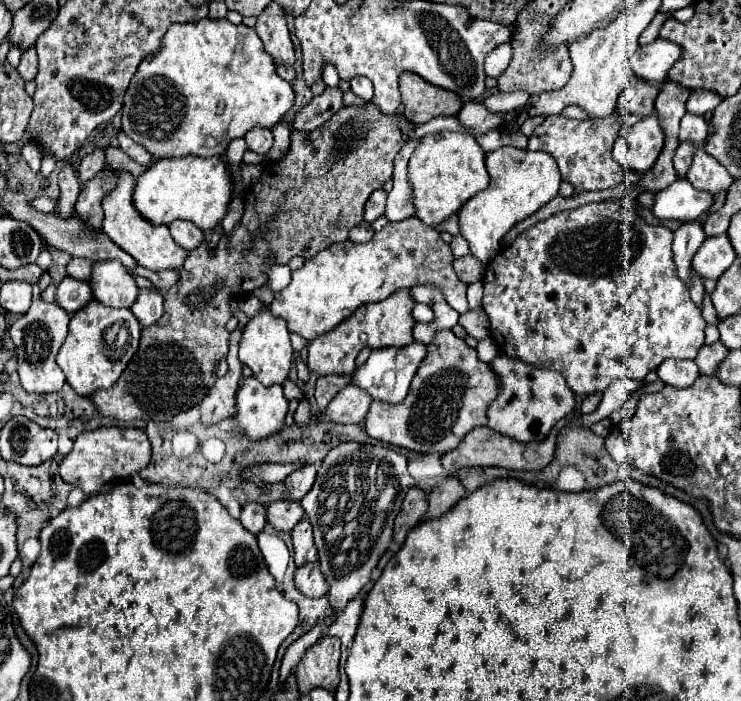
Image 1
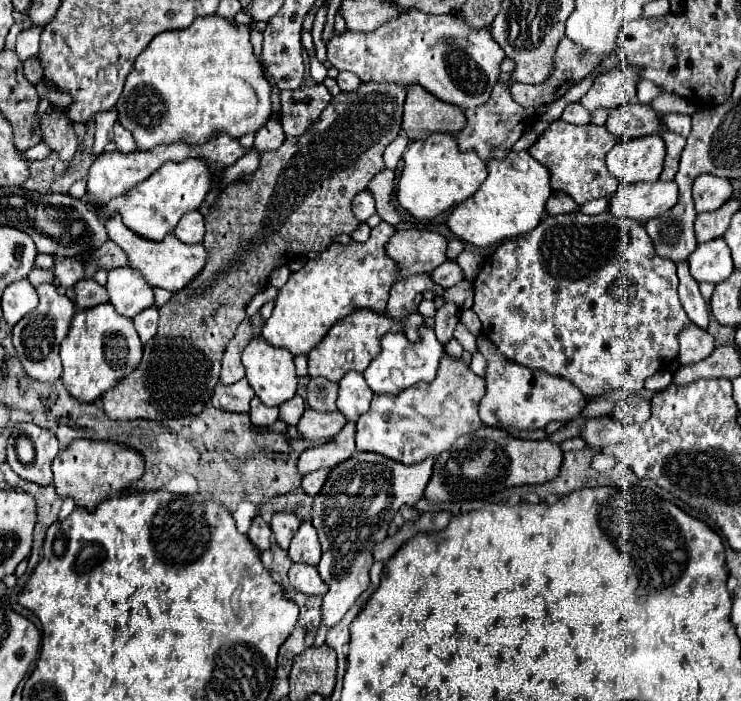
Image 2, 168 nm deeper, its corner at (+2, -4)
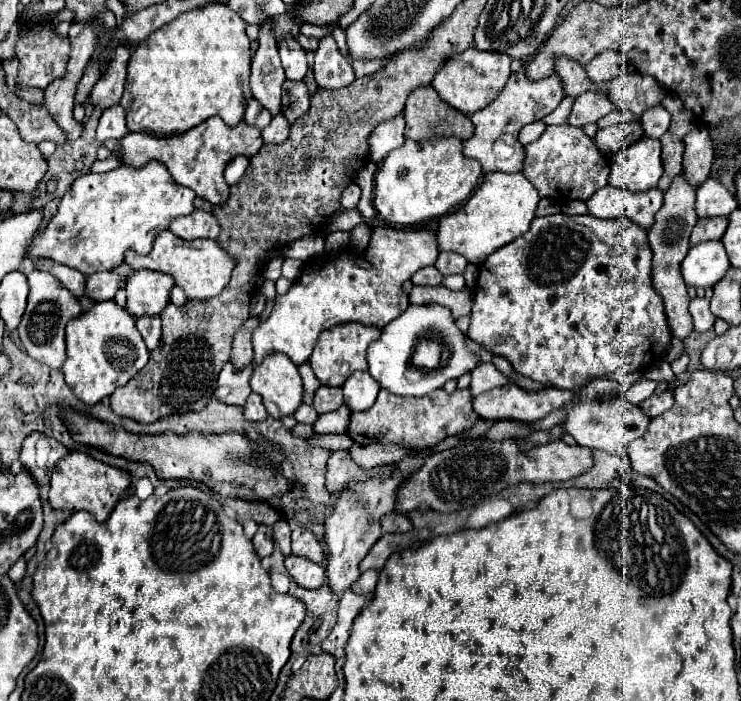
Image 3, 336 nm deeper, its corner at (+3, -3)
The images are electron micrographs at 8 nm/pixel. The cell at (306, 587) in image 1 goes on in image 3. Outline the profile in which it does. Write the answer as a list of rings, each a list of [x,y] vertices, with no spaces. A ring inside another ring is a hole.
[[[288,555],[286,557],[286,569],[290,573],[290,577],[306,589],[318,589],[326,583],[326,573],[324,567],[318,563],[312,563],[304,557],[296,557],[296,555]]]

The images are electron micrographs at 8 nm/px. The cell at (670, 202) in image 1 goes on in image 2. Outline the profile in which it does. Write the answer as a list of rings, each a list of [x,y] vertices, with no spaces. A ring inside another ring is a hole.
[[[639,182],[633,186],[619,186],[609,200],[609,212],[619,218],[631,218],[641,224],[663,214],[677,204],[675,182]]]

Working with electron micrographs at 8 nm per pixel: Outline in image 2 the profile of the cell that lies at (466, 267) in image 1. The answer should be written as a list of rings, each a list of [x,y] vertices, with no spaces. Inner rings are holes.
[[[443,262],[441,266],[437,266],[433,272],[429,272],[431,280],[441,286],[441,288],[451,288],[455,284],[459,284],[463,280],[463,272],[459,268],[457,262]]]

